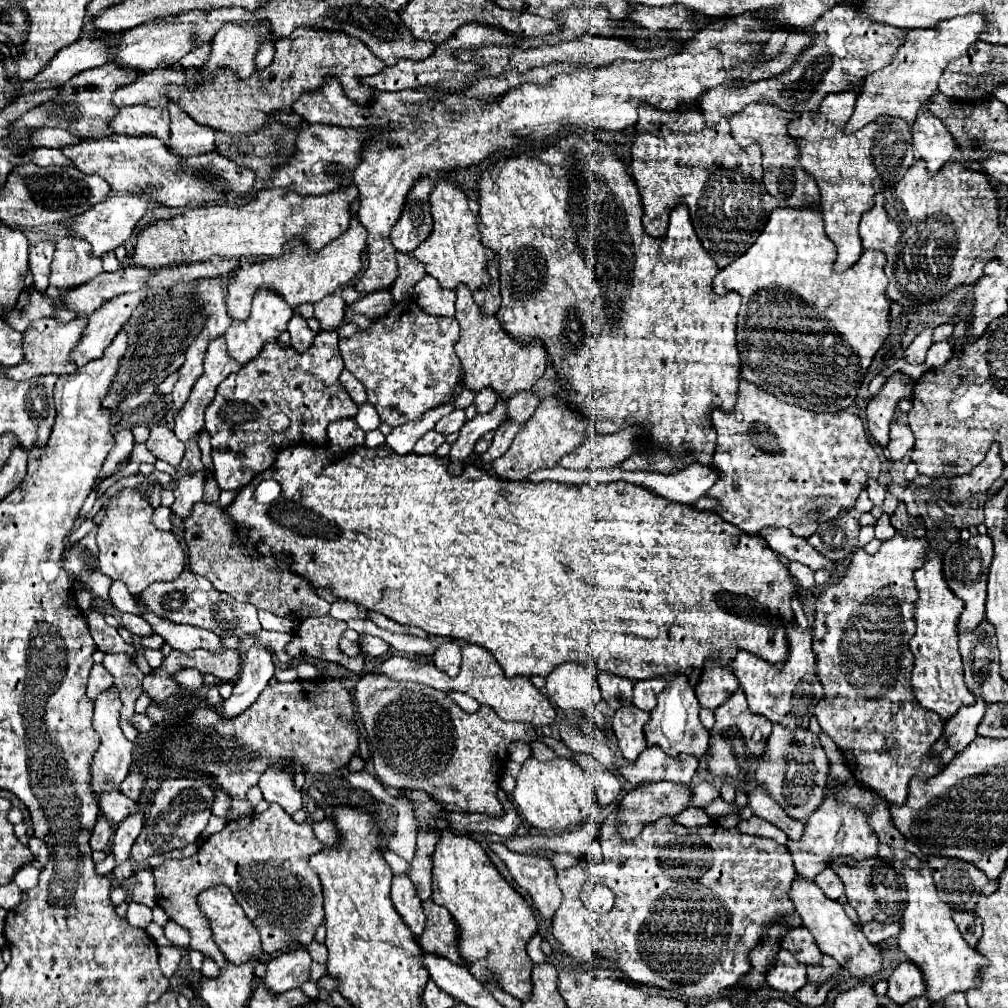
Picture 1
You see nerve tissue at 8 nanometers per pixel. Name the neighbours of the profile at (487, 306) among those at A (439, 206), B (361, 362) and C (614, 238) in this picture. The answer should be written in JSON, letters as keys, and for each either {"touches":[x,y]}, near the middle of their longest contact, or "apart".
{"A":{"touches":[488,279]},"B":"apart","C":{"touches":[499,286]}}

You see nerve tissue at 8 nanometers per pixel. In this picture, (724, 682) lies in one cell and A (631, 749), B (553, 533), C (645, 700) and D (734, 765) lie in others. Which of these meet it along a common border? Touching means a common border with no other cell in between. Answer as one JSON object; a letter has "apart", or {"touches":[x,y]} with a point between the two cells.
{"A":"apart","B":{"touches":[715,663]},"C":"apart","D":{"touches":[725,700]}}

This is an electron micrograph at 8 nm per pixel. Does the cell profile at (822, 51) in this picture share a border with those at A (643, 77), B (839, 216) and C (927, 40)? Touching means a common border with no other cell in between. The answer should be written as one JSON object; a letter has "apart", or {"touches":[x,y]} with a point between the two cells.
{"A":{"touches":[774,75]},"B":{"touches":[823,100]},"C":{"touches":[867,76]}}

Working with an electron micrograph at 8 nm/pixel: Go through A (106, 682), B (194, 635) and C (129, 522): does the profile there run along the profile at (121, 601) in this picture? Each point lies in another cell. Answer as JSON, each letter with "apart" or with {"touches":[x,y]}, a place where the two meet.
{"A":"apart","B":{"touches":[137,608]},"C":{"touches":[126,586]}}

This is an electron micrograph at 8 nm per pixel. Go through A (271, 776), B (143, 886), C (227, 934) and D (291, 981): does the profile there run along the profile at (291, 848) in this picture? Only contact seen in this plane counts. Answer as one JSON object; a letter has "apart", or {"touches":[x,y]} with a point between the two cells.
{"A":{"touches":[282,808]},"B":{"touches":[154,886]},"C":{"touches":[243,911]},"D":{"touches":[293,947]}}

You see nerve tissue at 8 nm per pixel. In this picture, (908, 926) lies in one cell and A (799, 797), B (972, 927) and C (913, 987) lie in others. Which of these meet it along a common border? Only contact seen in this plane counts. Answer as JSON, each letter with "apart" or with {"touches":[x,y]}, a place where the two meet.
{"A":"apart","B":{"touches":[959,932]},"C":{"touches":[921,974]}}

